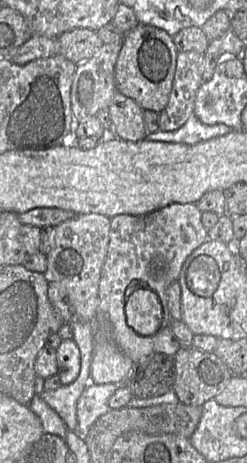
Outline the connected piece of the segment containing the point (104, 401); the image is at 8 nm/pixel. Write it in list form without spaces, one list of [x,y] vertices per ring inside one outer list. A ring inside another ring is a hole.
[[[89,383],[77,402],[78,427],[76,433],[84,437],[95,421],[111,410],[110,397],[123,383],[97,385]]]

